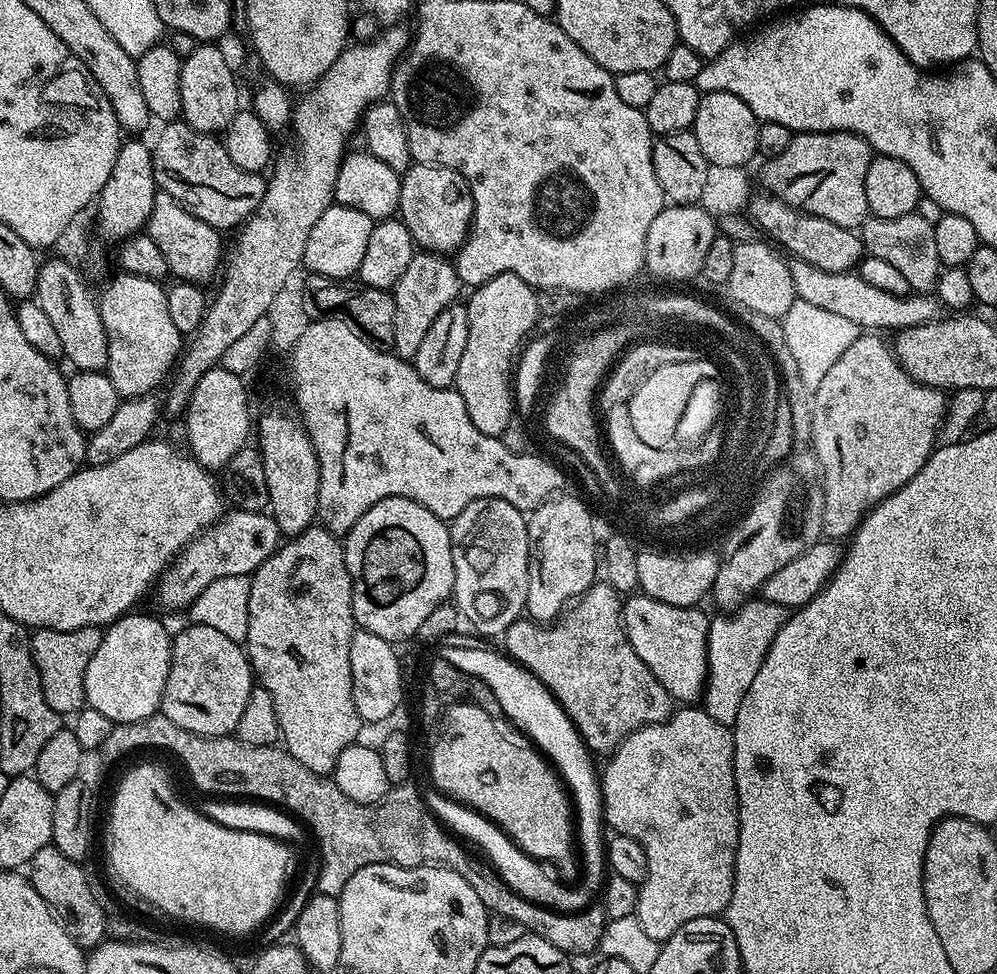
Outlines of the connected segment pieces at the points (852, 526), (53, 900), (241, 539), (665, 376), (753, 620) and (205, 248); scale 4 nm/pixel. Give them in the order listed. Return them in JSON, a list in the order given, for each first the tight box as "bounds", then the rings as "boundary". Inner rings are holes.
[{"bounds":[810,334,949,538],"boundary":[[[860,334],[857,335],[854,342],[850,342],[850,346],[842,354],[842,358],[838,358],[838,362],[834,362],[834,366],[830,366],[826,378],[822,378],[818,395],[816,395],[815,409],[810,417],[813,444],[811,444],[811,447],[814,449],[820,463],[820,484],[824,487],[823,535],[828,538],[851,537],[852,533],[856,531],[856,527],[864,521],[871,508],[875,508],[877,504],[882,503],[891,492],[896,492],[902,486],[906,486],[906,482],[910,482],[910,478],[914,478],[914,474],[918,474],[918,470],[922,470],[922,466],[937,447],[938,437],[941,435],[941,424],[944,422],[945,412],[948,409],[949,401],[946,399],[945,393],[939,388],[931,388],[925,384],[920,384],[910,374],[906,374],[906,370],[896,359],[895,351],[890,347],[889,341],[887,344],[880,336],[883,335]]]},{"bounds":[26,843,106,950],"boundary":[[[50,843],[26,865],[26,875],[29,882],[38,890],[42,902],[52,911],[53,916],[64,925],[64,929],[70,934],[70,938],[81,950],[91,950],[105,939],[106,909],[100,905],[88,876],[84,873],[85,865],[79,860],[66,858],[62,850]]]},{"bounds":[154,508,282,610],"boundary":[[[241,508],[225,511],[215,524],[205,528],[196,539],[190,541],[168,569],[160,575],[154,585],[154,596],[160,599],[164,608],[181,608],[187,610],[192,603],[218,578],[227,576],[251,576],[276,553],[282,543],[282,537],[274,518],[267,511],[251,512]]]},{"bounds":[627,358,716,447],"boundary":[[[698,358],[659,367],[650,378],[646,379],[646,382],[642,382],[634,390],[633,396],[627,402],[630,431],[638,434],[638,438],[646,442],[646,446],[669,447],[676,440],[678,421],[682,419],[682,413],[686,411],[686,401],[690,399],[694,386],[698,386],[698,382],[703,380],[713,379],[716,375],[716,368],[710,361],[698,360]]]},{"bounds":[702,596,788,727],"boundary":[[[762,596],[750,598],[731,614],[709,619],[707,632],[708,678],[702,697],[702,706],[716,722],[732,727],[737,720],[738,709],[750,688],[750,682],[758,674],[773,638],[788,617],[788,610]]]},{"bounds":[146,191,222,286],"boundary":[[[157,191],[156,197],[154,198],[154,206],[150,210],[150,216],[148,218],[148,223],[146,225],[146,235],[148,235],[150,238],[154,240],[155,245],[158,246],[158,250],[162,250],[162,258],[166,258],[166,266],[168,267],[169,273],[175,277],[177,281],[180,282],[187,282],[189,284],[198,284],[201,286],[207,285],[207,280],[211,278],[212,275],[216,272],[216,267],[221,267],[222,264],[222,258],[220,262],[220,236],[221,233],[217,231],[217,229],[211,228],[210,225],[208,225],[206,222],[202,222],[202,218],[198,218],[194,214],[190,214],[185,210],[179,202],[170,194],[166,194],[165,192]]]}]

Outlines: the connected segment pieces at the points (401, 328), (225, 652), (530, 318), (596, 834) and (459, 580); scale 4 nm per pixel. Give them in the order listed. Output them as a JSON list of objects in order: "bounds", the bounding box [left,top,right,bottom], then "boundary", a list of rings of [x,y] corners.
[{"bounds":[392,250,462,361],"boundary":[[[427,250],[417,251],[416,255],[410,258],[410,266],[406,266],[406,274],[394,289],[396,297],[396,309],[394,310],[394,342],[392,348],[395,355],[401,360],[411,361],[418,354],[418,345],[426,330],[434,323],[434,318],[446,310],[446,306],[457,303],[456,296],[462,291],[462,285],[456,265],[447,255]]]},{"bounds":[160,623,254,736],"boundary":[[[189,623],[187,627],[172,636],[172,661],[160,712],[174,726],[199,736],[233,735],[254,687],[248,653],[237,641],[226,638],[222,630],[214,630],[214,626]]]},{"bounds":[454,272,540,437],"boundary":[[[512,272],[490,278],[490,282],[479,285],[473,292],[476,293],[466,300],[470,334],[466,334],[466,351],[462,354],[462,362],[458,362],[454,387],[462,402],[466,402],[466,414],[470,414],[470,422],[474,422],[474,426],[478,426],[482,434],[500,437],[502,430],[506,430],[506,426],[510,426],[514,418],[514,361],[530,333],[537,327],[540,312],[538,292]]]},{"bounds":[438,644,606,912],"boundary":[[[448,644],[441,652],[438,652],[438,656],[447,667],[456,668],[460,674],[470,674],[481,680],[486,686],[490,686],[494,698],[498,698],[501,713],[505,717],[509,716],[529,736],[527,739],[551,761],[561,781],[566,785],[571,803],[574,805],[574,828],[578,833],[578,852],[584,855],[582,872],[587,874],[588,884],[577,883],[575,886],[569,886],[564,892],[544,892],[544,884],[532,884],[532,896],[540,896],[540,900],[548,900],[548,904],[560,904],[560,912],[578,912],[581,908],[588,907],[601,895],[606,879],[606,835],[604,836],[606,825],[604,822],[604,796],[600,793],[598,768],[592,765],[593,753],[589,752],[587,746],[584,745],[580,731],[572,725],[572,719],[565,714],[559,702],[552,697],[548,687],[534,673],[527,672],[503,651],[491,652],[488,648],[471,648],[468,644]]]},{"bounds":[450,496,528,637],"boundary":[[[497,496],[478,498],[455,516],[450,522],[452,533],[452,557],[454,558],[454,604],[460,615],[469,624],[472,623],[484,636],[503,637],[504,632],[516,620],[525,615],[528,603],[528,522],[525,513],[510,506]]]}]

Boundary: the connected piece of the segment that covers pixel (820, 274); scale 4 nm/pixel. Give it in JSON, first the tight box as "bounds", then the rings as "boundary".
{"bounds":[788,258,942,330],"boundary":[[[795,258],[789,259],[788,265],[790,278],[794,278],[794,290],[798,300],[810,302],[810,306],[830,310],[830,314],[838,314],[841,318],[854,322],[858,330],[884,330],[880,328],[899,330],[922,326],[931,320],[941,319],[942,305],[935,295],[895,296],[886,294],[886,290],[878,290],[878,286],[870,286],[870,282],[866,282],[852,270],[846,272],[818,270],[818,266],[810,266],[810,262],[802,262]]]}

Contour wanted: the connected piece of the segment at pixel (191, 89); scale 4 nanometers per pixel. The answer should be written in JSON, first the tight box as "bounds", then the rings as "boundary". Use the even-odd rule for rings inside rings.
{"bounds":[180,42,240,133],"boundary":[[[200,42],[190,55],[182,60],[182,110],[180,116],[185,124],[189,124],[199,132],[223,133],[224,127],[240,111],[240,88],[236,80],[228,76],[232,68],[224,57],[221,45],[216,42]]]}

